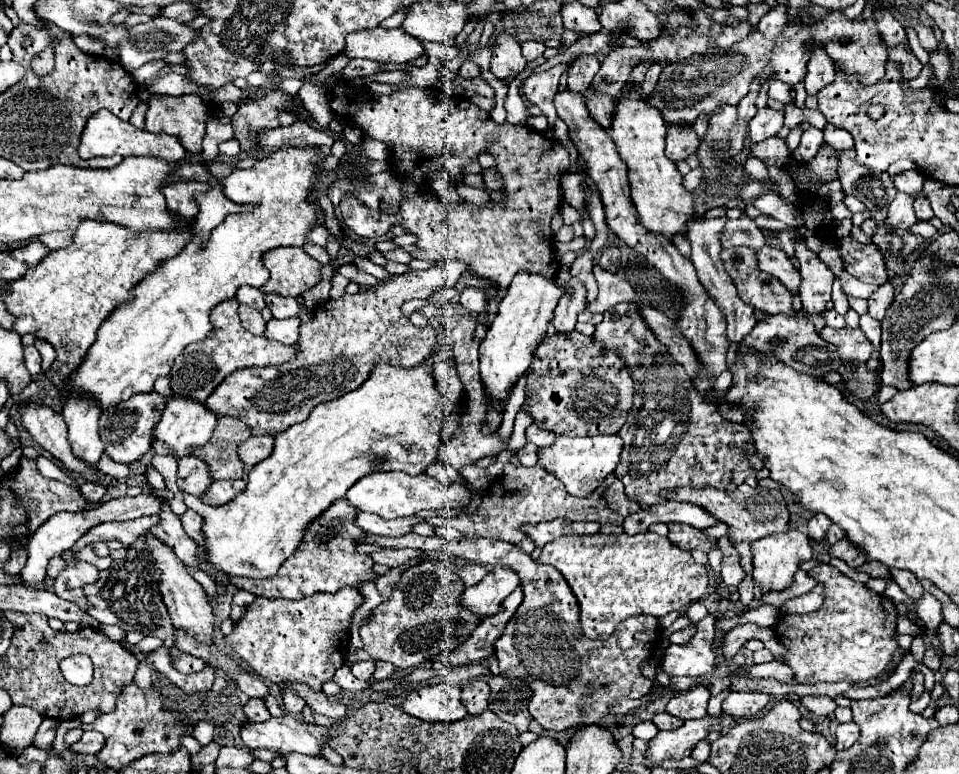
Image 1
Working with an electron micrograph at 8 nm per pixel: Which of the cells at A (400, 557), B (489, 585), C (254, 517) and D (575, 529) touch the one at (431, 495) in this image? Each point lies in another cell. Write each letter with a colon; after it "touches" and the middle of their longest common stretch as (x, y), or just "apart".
A: apart
B: apart
C: touches (383, 472)
D: apart

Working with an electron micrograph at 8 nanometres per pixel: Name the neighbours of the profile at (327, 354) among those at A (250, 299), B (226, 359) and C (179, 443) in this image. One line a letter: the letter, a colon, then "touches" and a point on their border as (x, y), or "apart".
A: apart
B: touches (251, 366)
C: touches (211, 410)

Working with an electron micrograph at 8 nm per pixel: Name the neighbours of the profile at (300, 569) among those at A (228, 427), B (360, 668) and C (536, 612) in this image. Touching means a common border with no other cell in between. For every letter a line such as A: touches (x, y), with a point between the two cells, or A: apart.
A: apart
B: apart
C: touches (358, 537)

